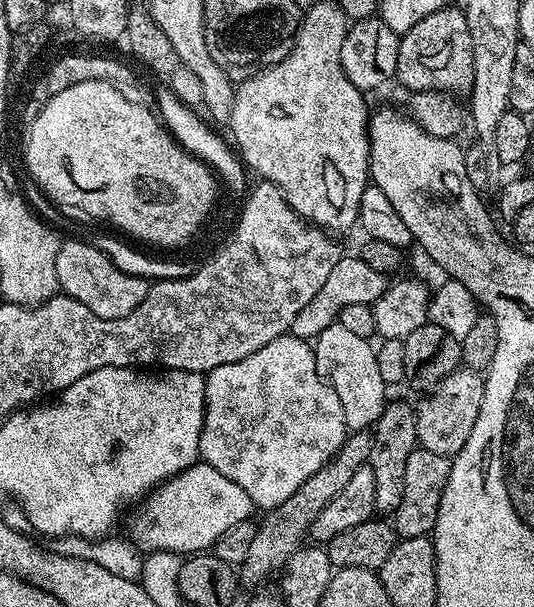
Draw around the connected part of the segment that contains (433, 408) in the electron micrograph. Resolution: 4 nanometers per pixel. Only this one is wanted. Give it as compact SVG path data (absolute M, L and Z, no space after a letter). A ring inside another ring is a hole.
M460 366L448 378L444 378L414 408L416 438L418 447L432 450L432 454L453 457L464 450L476 418L480 418L480 402L484 402L485 379L479 373L465 366Z

